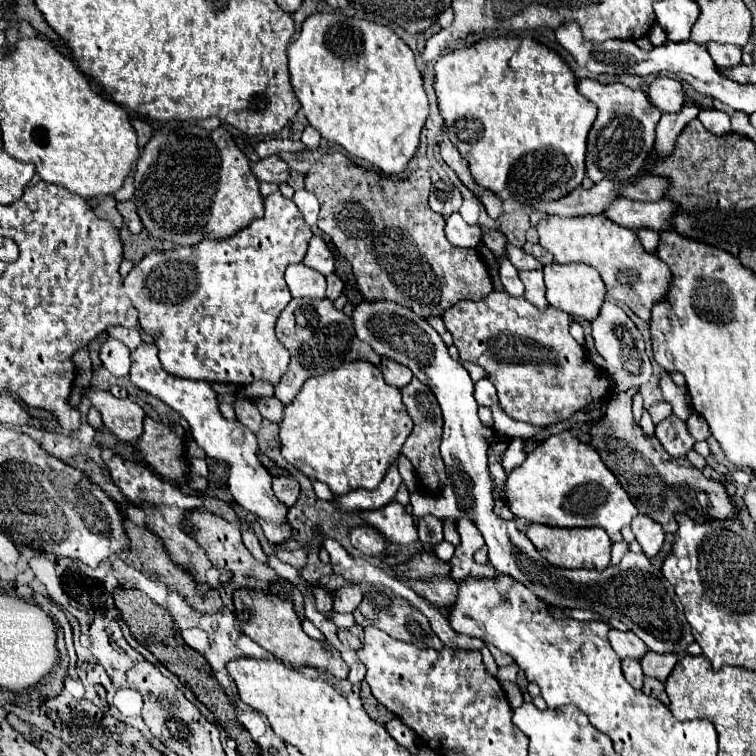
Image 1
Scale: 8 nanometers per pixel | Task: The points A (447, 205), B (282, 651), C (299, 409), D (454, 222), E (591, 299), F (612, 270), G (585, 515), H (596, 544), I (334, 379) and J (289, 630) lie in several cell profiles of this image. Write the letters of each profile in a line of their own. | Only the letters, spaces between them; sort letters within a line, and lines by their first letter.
A
B J
C I
D
E
F
G
H

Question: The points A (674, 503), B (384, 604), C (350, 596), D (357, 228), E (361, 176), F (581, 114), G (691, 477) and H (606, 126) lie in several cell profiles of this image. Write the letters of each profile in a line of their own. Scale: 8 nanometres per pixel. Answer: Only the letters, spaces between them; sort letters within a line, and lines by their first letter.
A G
B
C
D E
F
H

